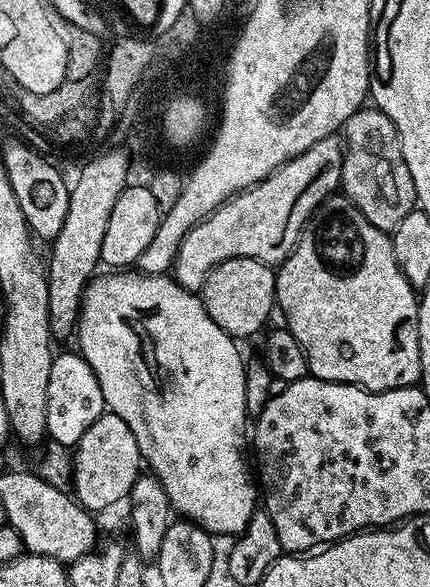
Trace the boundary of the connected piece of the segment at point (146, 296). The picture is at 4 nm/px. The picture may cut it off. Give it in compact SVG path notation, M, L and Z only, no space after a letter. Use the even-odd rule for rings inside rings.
M102 272L90 279L82 291L82 300L78 312L78 328L76 331L77 349L82 359L89 364L92 372L96 372L96 380L100 380L100 392L104 392L106 410L120 416L128 428L132 428L132 436L136 436L138 453L141 461L148 465L149 473L160 480L164 492L168 496L171 507L178 510L183 519L195 522L210 531L211 535L230 534L237 536L244 532L248 520L252 520L254 511L260 502L260 490L256 485L255 475L246 467L246 458L242 455L242 445L247 445L248 415L246 413L246 362L238 351L239 343L208 316L201 297L195 291L185 290L182 285L175 282L173 277L164 274L144 274L141 272Z

